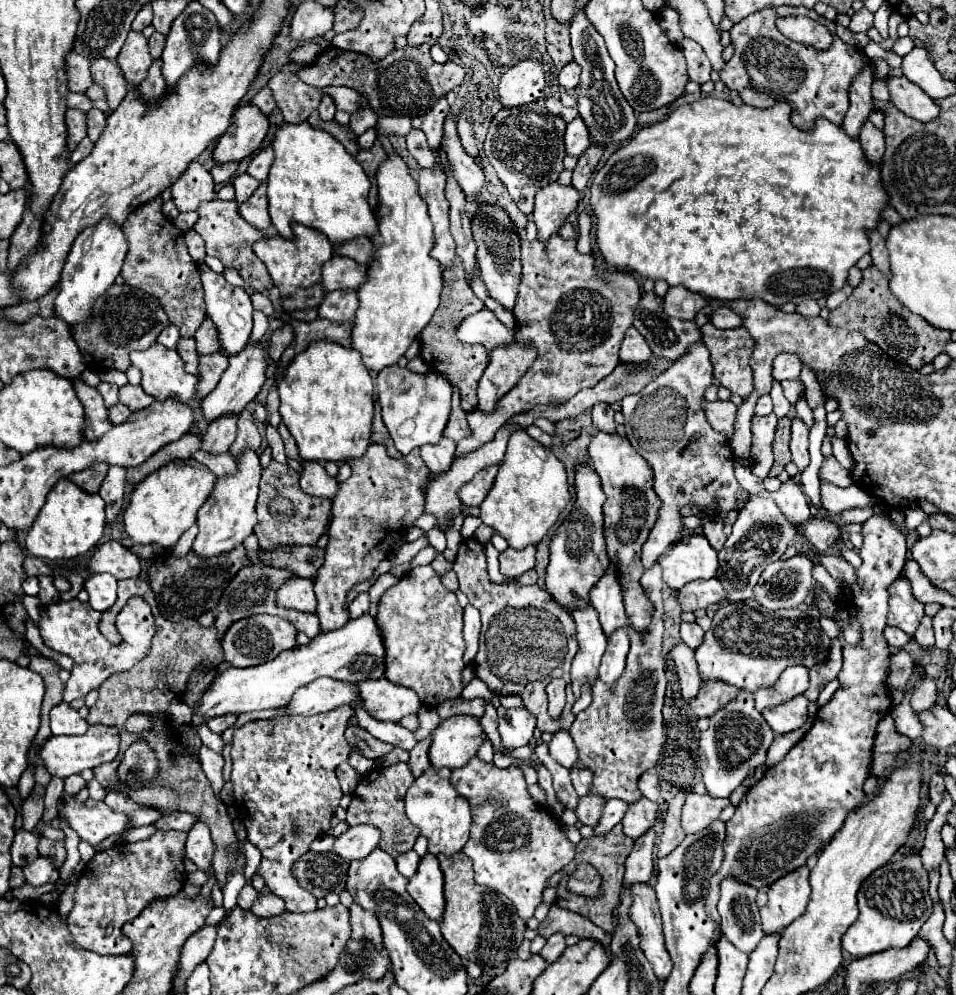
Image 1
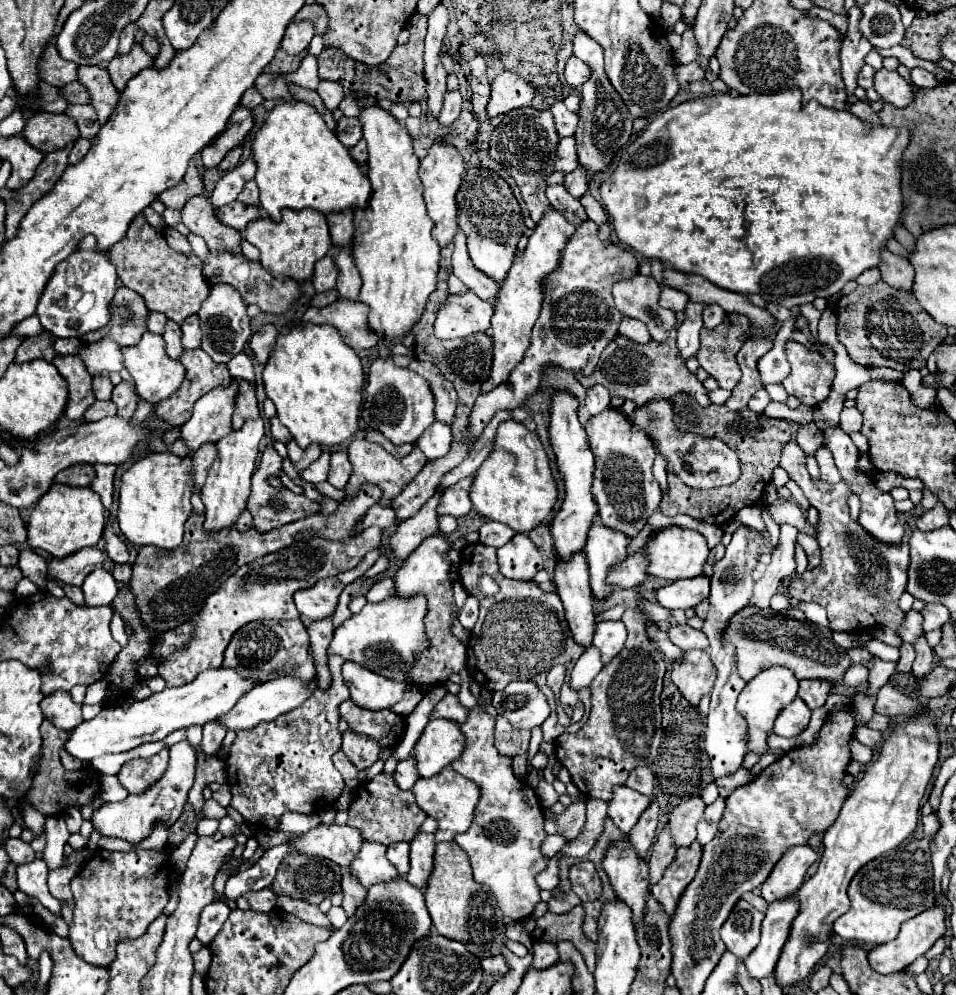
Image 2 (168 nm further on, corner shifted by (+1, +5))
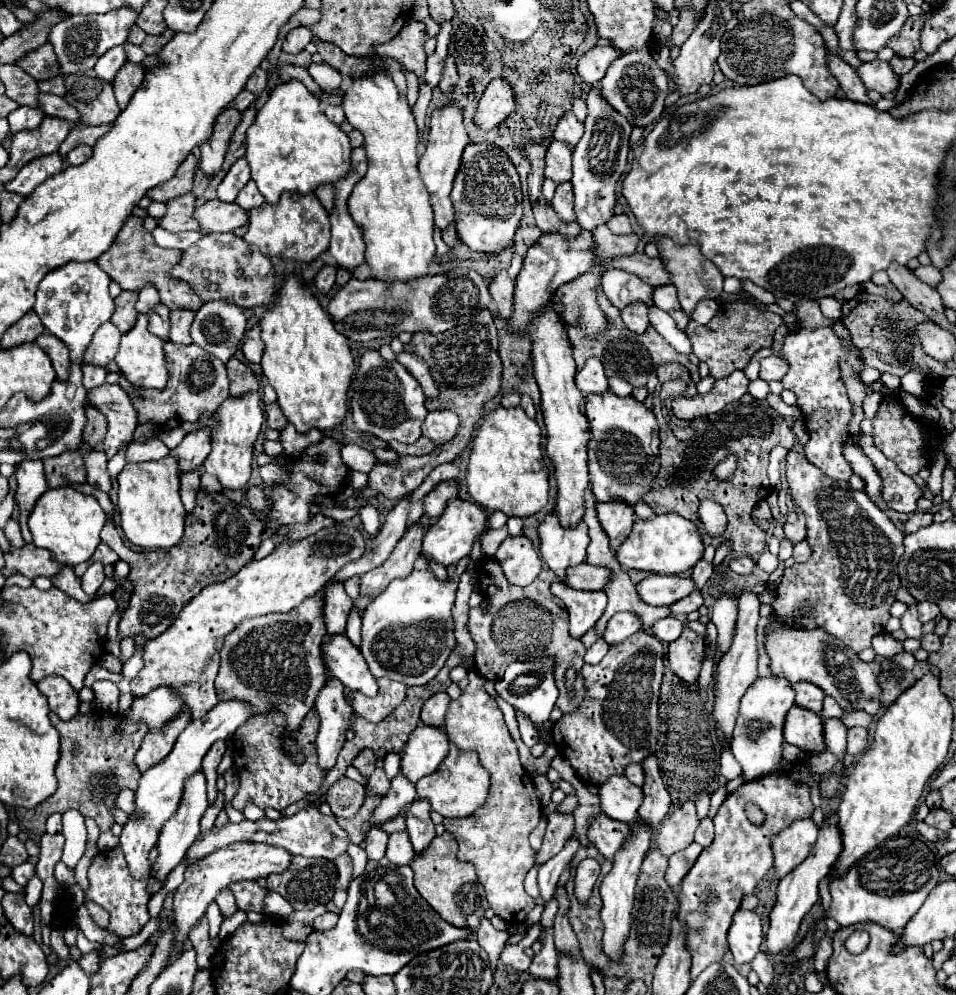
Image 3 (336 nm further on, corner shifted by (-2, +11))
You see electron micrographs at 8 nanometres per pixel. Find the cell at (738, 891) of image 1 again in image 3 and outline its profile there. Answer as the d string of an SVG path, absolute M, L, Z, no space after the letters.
M740 909L734 915L732 927L728 931L730 951L734 961L750 963L762 945L762 921L754 911Z

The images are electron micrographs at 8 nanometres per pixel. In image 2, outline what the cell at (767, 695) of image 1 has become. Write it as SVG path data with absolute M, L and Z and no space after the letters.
M787 667L765 669L745 685L745 689L741 691L739 701L737 701L737 711L747 721L747 751L757 753L757 755L767 753L767 749L769 749L767 737L773 731L773 721L797 697L797 689L799 689L799 681Z

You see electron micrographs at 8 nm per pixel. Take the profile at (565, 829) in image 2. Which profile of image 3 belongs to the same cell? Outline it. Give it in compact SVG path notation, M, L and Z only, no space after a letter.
M552 811L548 815L548 827L546 827L544 843L538 849L536 863L542 865L550 857L554 857L562 849L562 845L566 843L566 837L570 837L570 833L574 833L574 815L572 813Z

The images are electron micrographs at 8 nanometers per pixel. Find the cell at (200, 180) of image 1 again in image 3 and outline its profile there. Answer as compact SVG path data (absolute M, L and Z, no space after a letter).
M190 153L190 157L186 157L186 161L180 165L178 173L172 177L172 181L166 181L166 185L160 185L158 189L152 189L148 193L148 197L152 201L172 201L184 193L192 191L192 183L194 183L194 171L196 171L196 157Z

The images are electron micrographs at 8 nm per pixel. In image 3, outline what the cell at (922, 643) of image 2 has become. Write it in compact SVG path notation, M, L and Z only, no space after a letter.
M916 605L908 607L908 611L902 615L902 629L908 637L914 637L918 641L922 641L922 623L918 619L918 613L916 613Z

